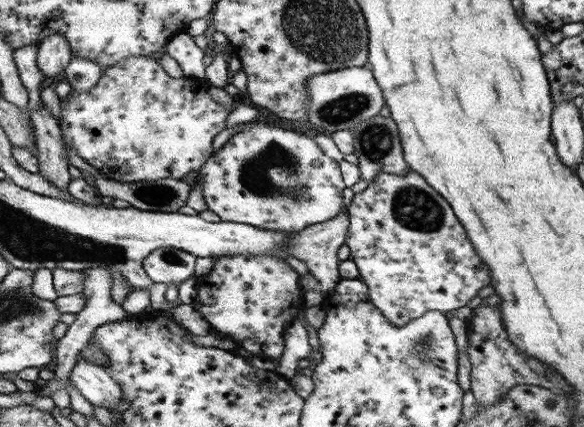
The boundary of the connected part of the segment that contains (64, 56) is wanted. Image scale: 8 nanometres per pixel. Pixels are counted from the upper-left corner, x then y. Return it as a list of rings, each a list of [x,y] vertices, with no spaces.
[[[64,34],[49,35],[38,47],[38,65],[47,78],[61,78],[70,63],[72,52],[69,41]]]

